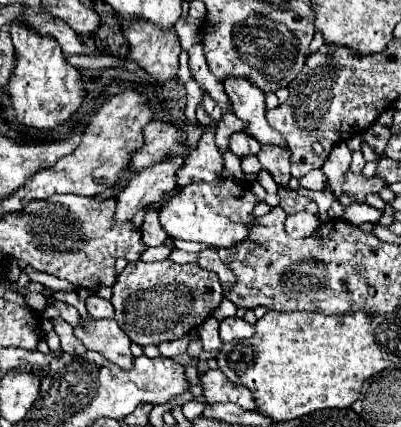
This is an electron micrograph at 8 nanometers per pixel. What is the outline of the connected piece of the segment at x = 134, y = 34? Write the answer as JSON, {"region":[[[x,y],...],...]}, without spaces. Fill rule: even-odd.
{"region":[[[123,20],[121,24],[123,34],[129,42],[131,60],[135,60],[161,84],[173,80],[179,70],[181,54],[181,44],[175,28],[169,28],[169,32],[161,32],[161,28],[145,24],[145,20],[133,20],[133,24],[125,24]]]}

